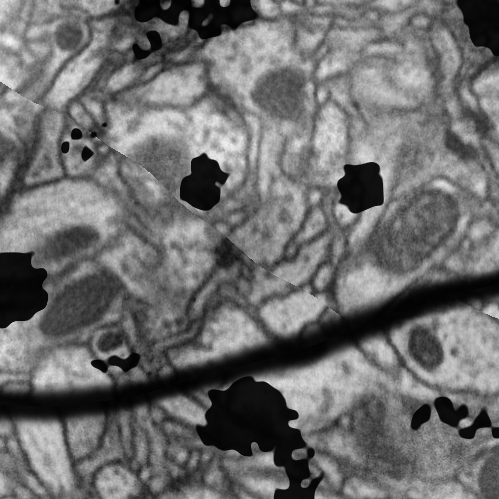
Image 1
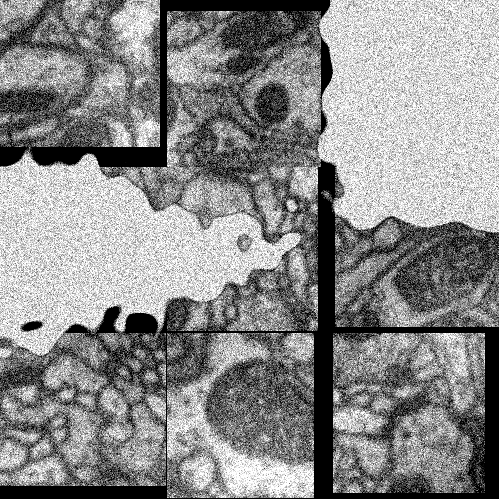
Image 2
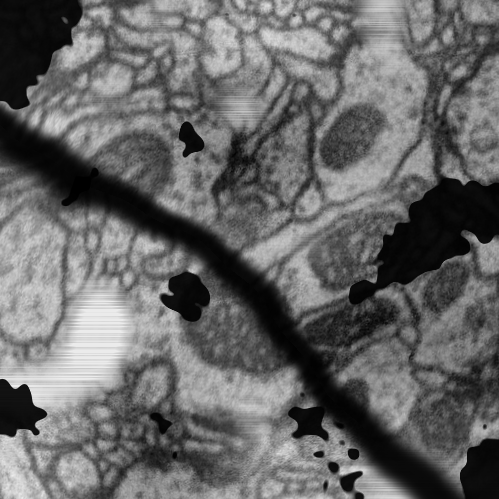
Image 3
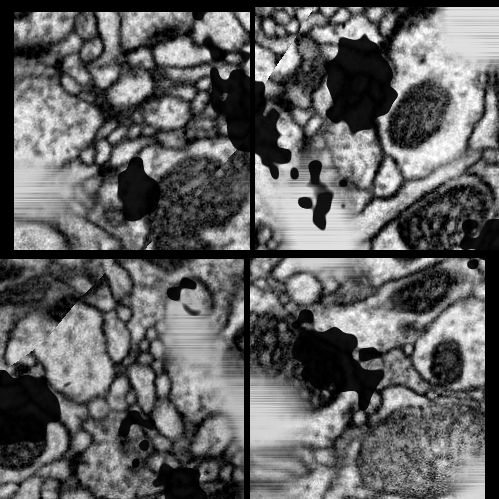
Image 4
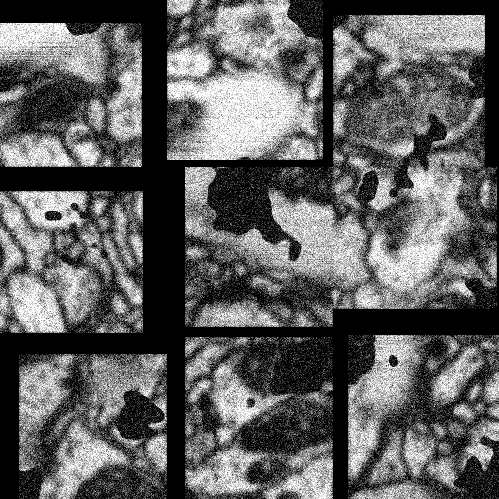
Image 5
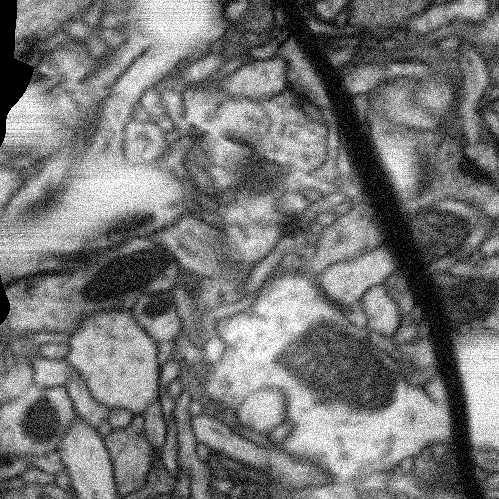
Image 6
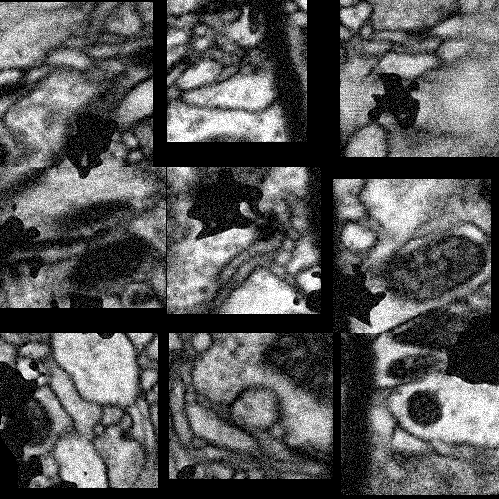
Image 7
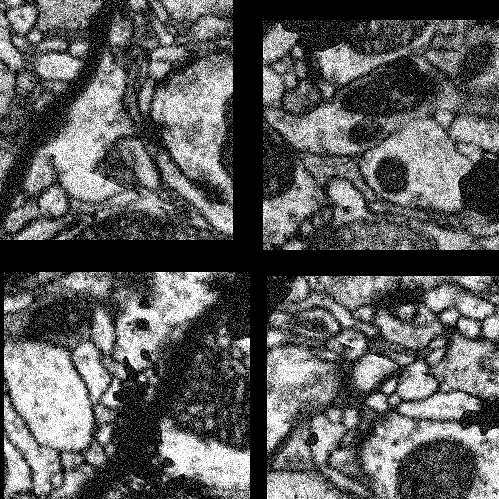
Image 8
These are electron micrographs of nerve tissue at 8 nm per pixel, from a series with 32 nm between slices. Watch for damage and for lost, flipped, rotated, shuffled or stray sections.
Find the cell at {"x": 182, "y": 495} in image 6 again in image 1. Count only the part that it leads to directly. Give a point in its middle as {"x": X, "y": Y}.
{"x": 141, "y": 449}

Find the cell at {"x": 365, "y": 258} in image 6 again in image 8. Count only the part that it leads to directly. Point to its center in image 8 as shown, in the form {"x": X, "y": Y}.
{"x": 268, "y": 47}

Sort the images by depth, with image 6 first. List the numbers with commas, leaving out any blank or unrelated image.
6, 1, 7, 5, 8, 2, 3, 4

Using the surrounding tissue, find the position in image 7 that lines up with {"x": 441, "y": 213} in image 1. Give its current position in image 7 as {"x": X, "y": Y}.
{"x": 470, "y": 257}

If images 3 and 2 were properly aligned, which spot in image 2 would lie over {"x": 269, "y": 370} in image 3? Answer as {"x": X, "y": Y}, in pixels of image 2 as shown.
{"x": 302, "y": 461}

